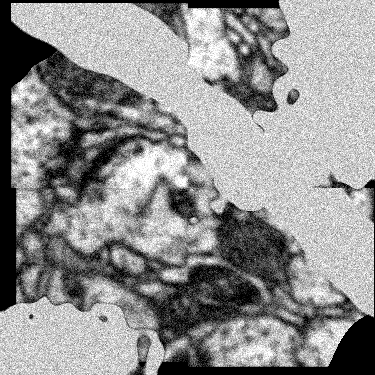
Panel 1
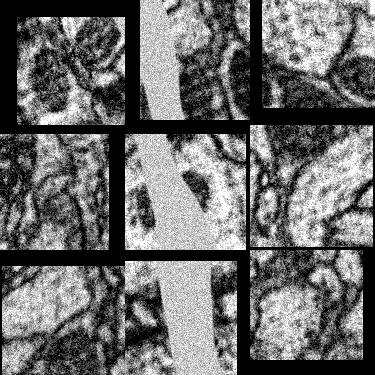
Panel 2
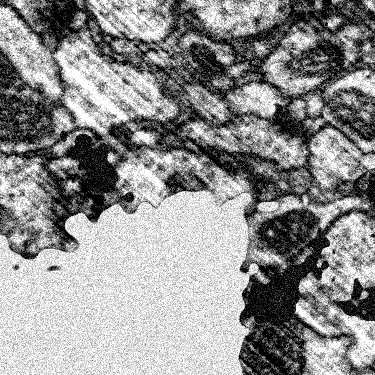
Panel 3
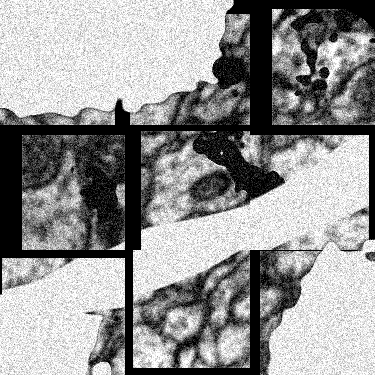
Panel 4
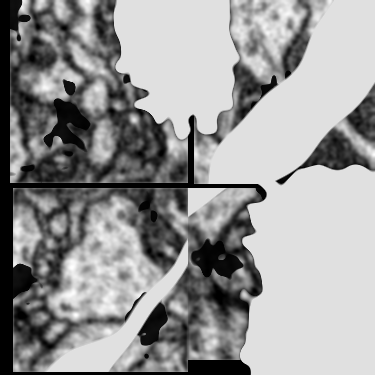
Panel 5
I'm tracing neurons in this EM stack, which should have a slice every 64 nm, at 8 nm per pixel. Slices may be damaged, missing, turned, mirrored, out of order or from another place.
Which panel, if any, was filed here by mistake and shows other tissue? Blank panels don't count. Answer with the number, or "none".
none

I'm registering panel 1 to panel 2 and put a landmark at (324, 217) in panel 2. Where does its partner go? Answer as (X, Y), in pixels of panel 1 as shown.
(82, 300)

